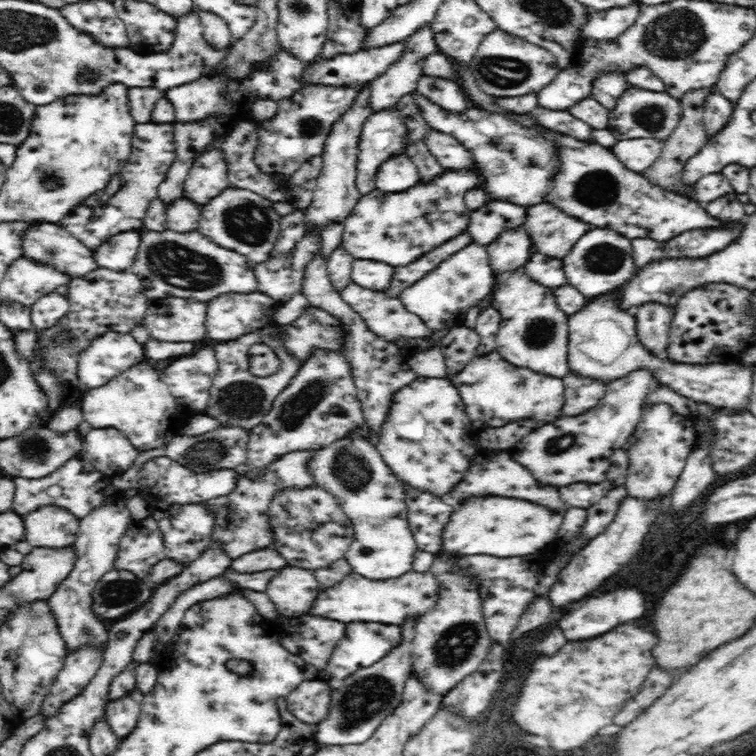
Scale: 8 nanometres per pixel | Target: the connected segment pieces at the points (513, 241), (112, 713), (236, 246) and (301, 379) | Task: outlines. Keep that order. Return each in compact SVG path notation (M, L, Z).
M510 230L488 246L493 273L504 274L520 268L528 262L530 240L522 230Z
M136 689L124 698L109 700L106 704L105 719L118 738L126 738L130 730L136 728L143 696L144 694Z
M226 188L222 190L218 196L214 197L212 202L208 202L206 206L202 206L200 221L198 221L198 231L200 231L208 240L215 242L216 245L233 250L238 254L243 254L248 260L260 264L267 261L270 252L274 250L274 244L280 238L280 216L274 209L275 202L258 196L250 190L242 190L242 188Z
M340 349L314 351L298 369L297 375L290 384L273 400L272 408L263 416L262 423L255 426L250 433L246 462L239 469L240 473L259 475L277 461L283 454L294 450L318 450L330 446L333 442L348 437L348 434L365 424L361 402L357 399L356 385L350 374L350 363Z

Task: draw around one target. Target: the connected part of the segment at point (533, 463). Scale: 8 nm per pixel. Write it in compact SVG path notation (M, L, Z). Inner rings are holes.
M640 369L610 381L606 386L606 396L594 408L580 416L540 426L532 434L518 440L512 446L510 456L524 464L540 484L566 486L572 482L602 482L609 470L612 454L624 448L642 418L642 406L652 380L652 371Z

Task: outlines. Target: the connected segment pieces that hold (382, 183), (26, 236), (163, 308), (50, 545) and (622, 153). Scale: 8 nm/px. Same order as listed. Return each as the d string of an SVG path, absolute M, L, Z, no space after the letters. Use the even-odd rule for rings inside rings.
M390 156L378 166L376 176L376 189L384 193L399 193L408 190L410 186L416 186L420 180L416 166L411 158L406 156Z
M50 222L37 223L26 229L21 235L24 257L34 262L51 266L54 270L63 272L72 279L85 277L89 272L100 268L94 262L92 252L78 238L74 238L70 232L66 232L66 229L60 224L50 224Z
M168 297L150 304L144 324L152 338L164 342L196 342L206 338L208 304Z
M44 506L38 508L36 512L30 511L28 516L24 516L23 522L26 524L24 540L33 548L62 549L73 546L79 533L78 518L74 518L68 510L54 508L54 506Z
M641 138L617 141L610 149L626 167L642 174L660 156L662 146L662 139Z

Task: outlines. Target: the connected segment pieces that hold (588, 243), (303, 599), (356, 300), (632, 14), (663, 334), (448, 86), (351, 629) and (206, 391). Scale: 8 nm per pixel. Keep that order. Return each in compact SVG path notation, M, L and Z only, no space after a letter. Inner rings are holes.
M592 227L578 239L578 242L575 242L570 254L566 254L562 258L562 266L564 267L564 273L566 273L567 283L587 298L608 294L608 292L620 288L620 286L632 280L632 277L638 271L636 265L634 265L634 257L632 257L631 240L615 230L598 227Z
M292 566L284 568L266 590L278 612L292 617L308 614L318 598L318 592L318 582L310 570L298 570Z
M350 282L346 288L342 288L341 297L365 320L370 331L380 338L394 343L396 340L421 340L430 338L434 331L429 330L422 319L406 310L404 303L396 297L390 297L386 293L368 290Z
M632 4L626 8L610 8L604 11L590 11L587 23L579 30L580 36L575 42L574 50L586 40L606 40L615 42L625 30L628 30L640 14L640 6Z
M660 302L642 304L629 310L636 321L637 340L654 355L668 348L674 311L675 306Z
M422 76L418 80L417 92L440 109L448 112L462 112L470 106L466 95L457 81L437 76Z
M377 622L348 624L346 626L346 638L342 638L342 642L338 642L338 646L334 648L330 662L326 666L326 671L332 678L333 684L348 678L347 676L354 674L358 669L372 666L378 660L382 660L382 656L388 654L400 642L400 636L400 626L388 626L388 624Z
M206 346L192 356L184 356L162 370L162 380L176 396L178 404L184 404L194 413L204 413L210 400L212 378L218 372L218 360L214 348Z

